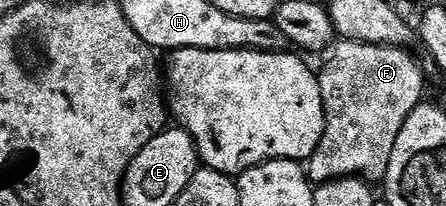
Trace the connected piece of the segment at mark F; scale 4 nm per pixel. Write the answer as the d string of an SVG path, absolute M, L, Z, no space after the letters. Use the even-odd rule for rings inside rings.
M347 40L335 43L334 49L327 55L329 58L324 71L321 69L318 74L324 105L324 135L306 162L306 173L313 183L357 177L376 184L388 174L390 156L394 152L398 132L402 132L402 124L406 124L406 116L425 101L426 75L421 63L415 62L408 54L411 53L402 46L379 46Z

